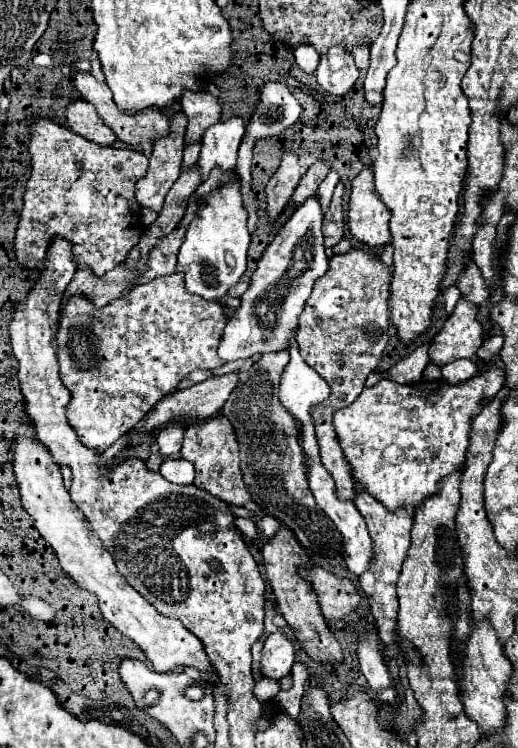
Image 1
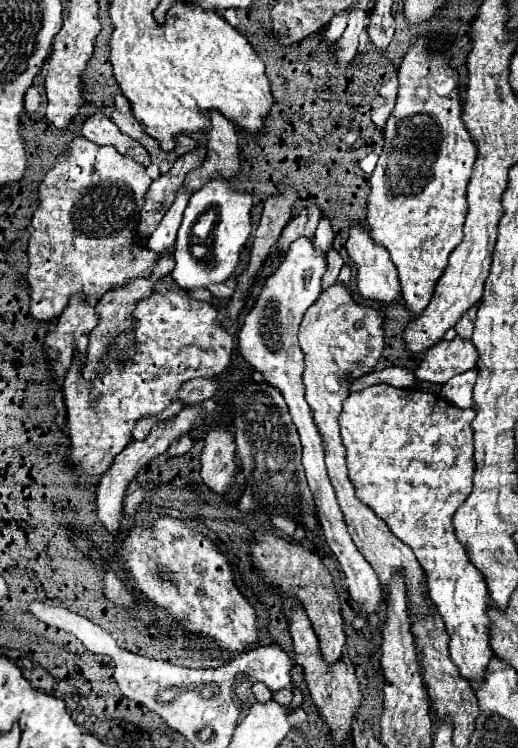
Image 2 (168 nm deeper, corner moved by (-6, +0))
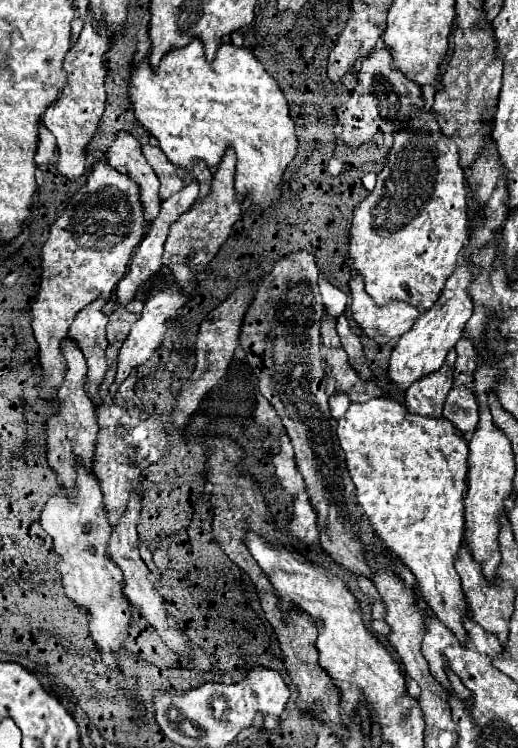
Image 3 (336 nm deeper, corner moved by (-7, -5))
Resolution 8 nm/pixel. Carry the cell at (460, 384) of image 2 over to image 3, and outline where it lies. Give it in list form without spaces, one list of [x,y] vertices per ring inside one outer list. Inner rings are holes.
[[[461,386],[451,388],[445,400],[443,416],[451,420],[463,434],[473,432],[477,428],[479,416],[477,416],[477,402],[471,388],[461,388]]]

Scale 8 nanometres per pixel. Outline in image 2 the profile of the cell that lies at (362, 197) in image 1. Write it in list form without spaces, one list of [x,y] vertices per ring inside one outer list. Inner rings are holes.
[[[356,223],[350,229],[346,251],[348,251],[348,257],[352,259],[354,267],[358,269],[358,273],[356,273],[358,295],[362,299],[382,301],[384,305],[392,305],[398,299],[398,295],[400,295],[400,283],[398,283],[398,273],[394,269],[394,263],[390,261],[390,255],[386,253],[386,249],[382,249],[380,245],[374,245],[374,241],[370,241],[368,229],[362,227],[360,223]]]

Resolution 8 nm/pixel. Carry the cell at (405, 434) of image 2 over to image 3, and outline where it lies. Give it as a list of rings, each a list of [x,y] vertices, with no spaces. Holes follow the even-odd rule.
[[[387,396],[371,398],[367,402],[353,402],[347,414],[337,424],[339,444],[345,452],[349,476],[357,488],[357,500],[373,524],[381,542],[403,560],[419,582],[419,594],[429,604],[431,612],[457,636],[467,642],[463,618],[471,608],[465,600],[461,578],[455,570],[455,558],[461,550],[465,532],[463,498],[467,494],[467,440],[445,418],[427,418],[407,412],[407,406]]]

